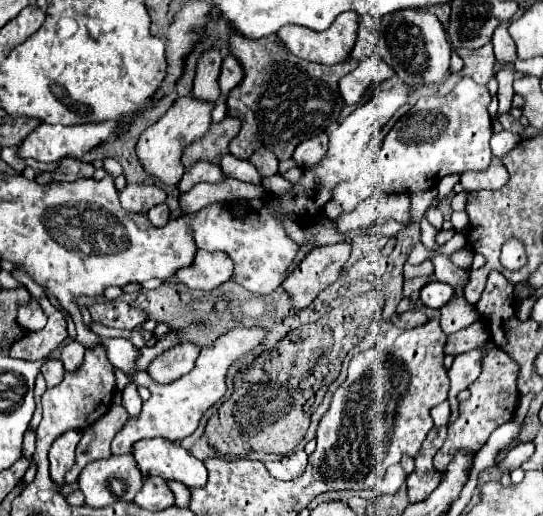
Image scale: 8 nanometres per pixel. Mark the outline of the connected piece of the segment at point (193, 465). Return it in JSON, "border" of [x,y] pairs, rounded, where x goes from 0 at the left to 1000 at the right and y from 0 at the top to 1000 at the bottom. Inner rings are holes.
{"border":[[[300,849],[256,853],[256,860],[245,860],[241,880],[263,922],[330,930],[344,946],[370,946],[381,938],[378,899],[322,857]]]}

